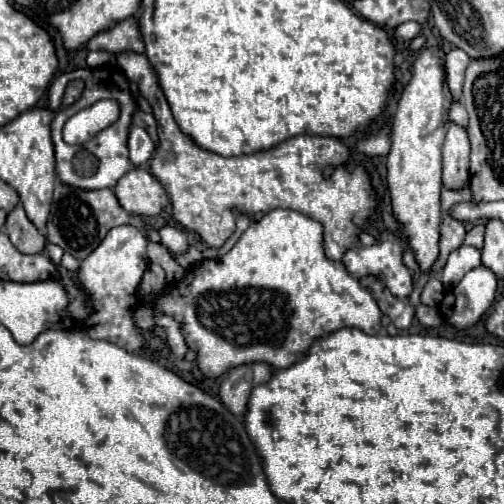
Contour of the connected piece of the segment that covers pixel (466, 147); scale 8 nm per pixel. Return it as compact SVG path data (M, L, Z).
M450 121L444 149L442 149L442 183L448 189L460 189L468 181L468 165L470 165L470 139L466 135L466 127Z

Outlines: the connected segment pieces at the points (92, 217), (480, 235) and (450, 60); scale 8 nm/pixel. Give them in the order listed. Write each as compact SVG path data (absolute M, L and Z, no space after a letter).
M56 181L56 189L54 189L54 201L52 201L52 209L50 209L50 217L48 217L48 225L46 225L46 239L50 241L50 243L56 243L56 245L60 245L66 253L70 253L72 257L76 257L76 259L84 259L90 251L94 251L96 247L98 247L98 243L104 239L104 235L112 229L112 227L118 227L118 225L126 225L126 223L130 223L130 225L138 225L140 229L142 229L142 225L140 225L140 217L130 217L122 207L120 207L120 203L118 203L118 199L116 199L116 195L112 193L112 189L98 189L98 191L86 191L86 189L78 189L78 187L72 187L72 185L66 185L66 183L62 183L62 181Z
M478 223L478 225L474 225L470 231L468 231L468 235L466 235L466 245L474 245L474 247L478 247L478 249L482 249L482 243L484 243L484 231L486 231L486 227L484 227L484 223Z
M452 47L446 53L446 83L448 83L454 99L460 99L462 83L464 83L464 71L466 71L468 63L470 63L470 57L458 47Z

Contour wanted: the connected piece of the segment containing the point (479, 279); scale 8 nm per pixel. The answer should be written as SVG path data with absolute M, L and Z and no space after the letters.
M484 265L472 269L450 291L446 291L440 313L456 329L474 327L492 307L498 289L496 275Z

